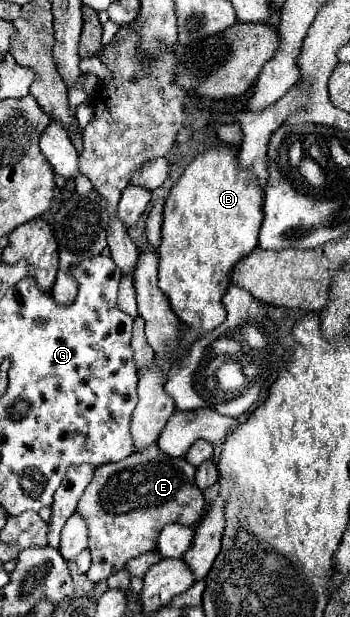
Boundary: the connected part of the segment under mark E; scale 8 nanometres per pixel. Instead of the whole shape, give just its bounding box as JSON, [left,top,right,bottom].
[77,444,205,582]

